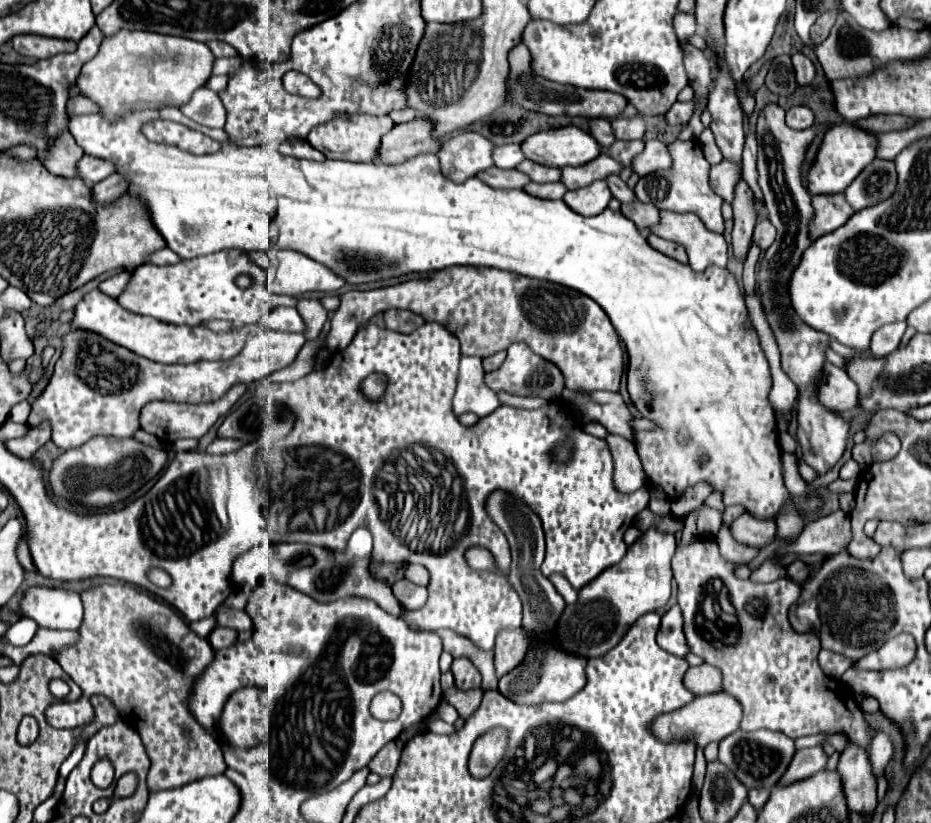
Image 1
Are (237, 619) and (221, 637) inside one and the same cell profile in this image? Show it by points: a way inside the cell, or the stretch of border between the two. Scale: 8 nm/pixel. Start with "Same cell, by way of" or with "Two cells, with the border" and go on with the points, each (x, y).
Two cells, with the border (218, 625), (222, 627), (232, 628), (233, 630), (236, 630), (238, 633)

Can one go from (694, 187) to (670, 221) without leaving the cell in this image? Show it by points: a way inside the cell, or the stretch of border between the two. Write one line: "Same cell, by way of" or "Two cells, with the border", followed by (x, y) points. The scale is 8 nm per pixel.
Two cells, with the border (660, 211), (668, 210), (681, 214), (696, 214), (709, 230), (725, 234)

